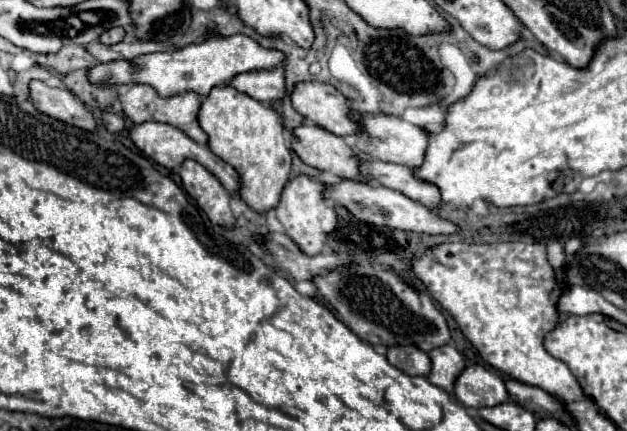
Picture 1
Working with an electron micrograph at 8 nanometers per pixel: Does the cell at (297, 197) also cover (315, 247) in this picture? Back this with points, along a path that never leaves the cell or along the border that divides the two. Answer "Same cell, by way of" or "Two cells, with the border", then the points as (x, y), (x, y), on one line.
Same cell, by way of (315, 230)

